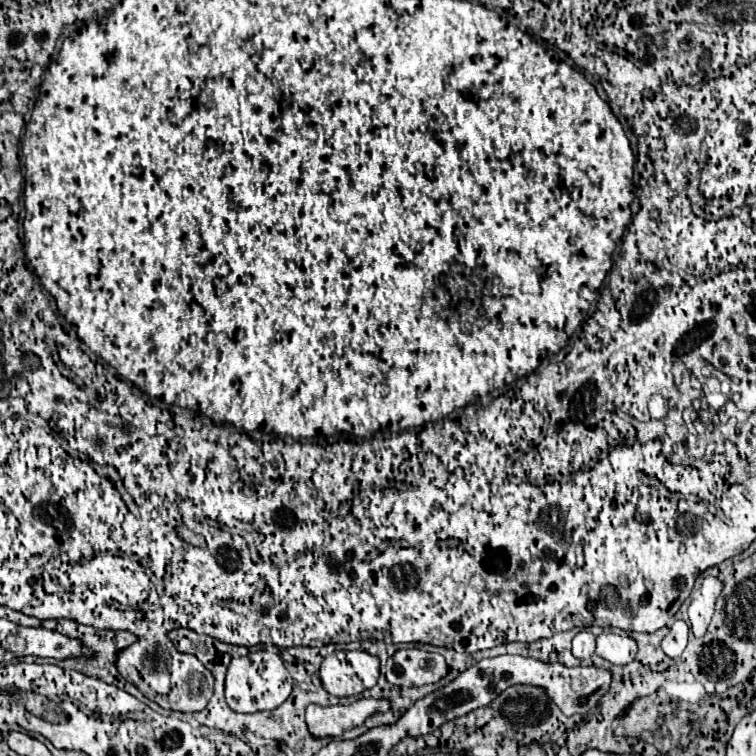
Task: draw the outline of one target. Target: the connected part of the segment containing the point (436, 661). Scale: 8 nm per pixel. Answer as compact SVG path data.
M420 648L398 650L386 662L386 680L394 686L424 686L442 680L448 674L448 666L438 652L426 652Z

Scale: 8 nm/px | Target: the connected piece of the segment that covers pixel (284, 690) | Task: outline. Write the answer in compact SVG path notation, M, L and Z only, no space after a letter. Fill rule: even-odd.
M260 650L230 660L224 693L226 703L234 712L252 714L262 710L274 710L290 696L290 692L292 692L292 678L288 676L288 670L278 654Z

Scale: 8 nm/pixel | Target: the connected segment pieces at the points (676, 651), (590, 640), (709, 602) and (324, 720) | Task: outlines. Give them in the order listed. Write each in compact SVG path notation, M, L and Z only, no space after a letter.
M676 620L668 632L668 636L664 636L662 640L662 650L666 656L670 658L678 658L684 648L686 648L686 642L688 642L688 624L684 620Z
M580 630L572 640L572 654L580 660L588 660L594 654L596 648L596 636L588 630Z
M708 576L704 578L700 590L692 596L692 602L688 606L688 618L696 638L704 636L706 632L710 618L714 614L714 604L716 604L716 598L720 596L720 590L722 590L722 582L718 578Z
M360 698L348 706L316 706L306 708L308 730L316 738L340 738L344 730L360 726L370 714L388 710L388 700Z

